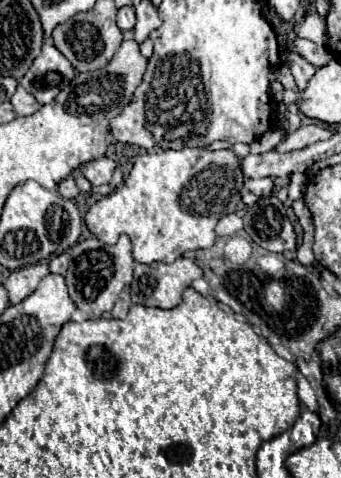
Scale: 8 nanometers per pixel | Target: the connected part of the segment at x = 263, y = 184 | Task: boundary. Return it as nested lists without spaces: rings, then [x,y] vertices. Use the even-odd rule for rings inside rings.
[[[256,178],[256,180],[246,180],[244,186],[250,192],[254,192],[256,196],[270,196],[272,188],[274,188],[274,180],[272,178]]]

